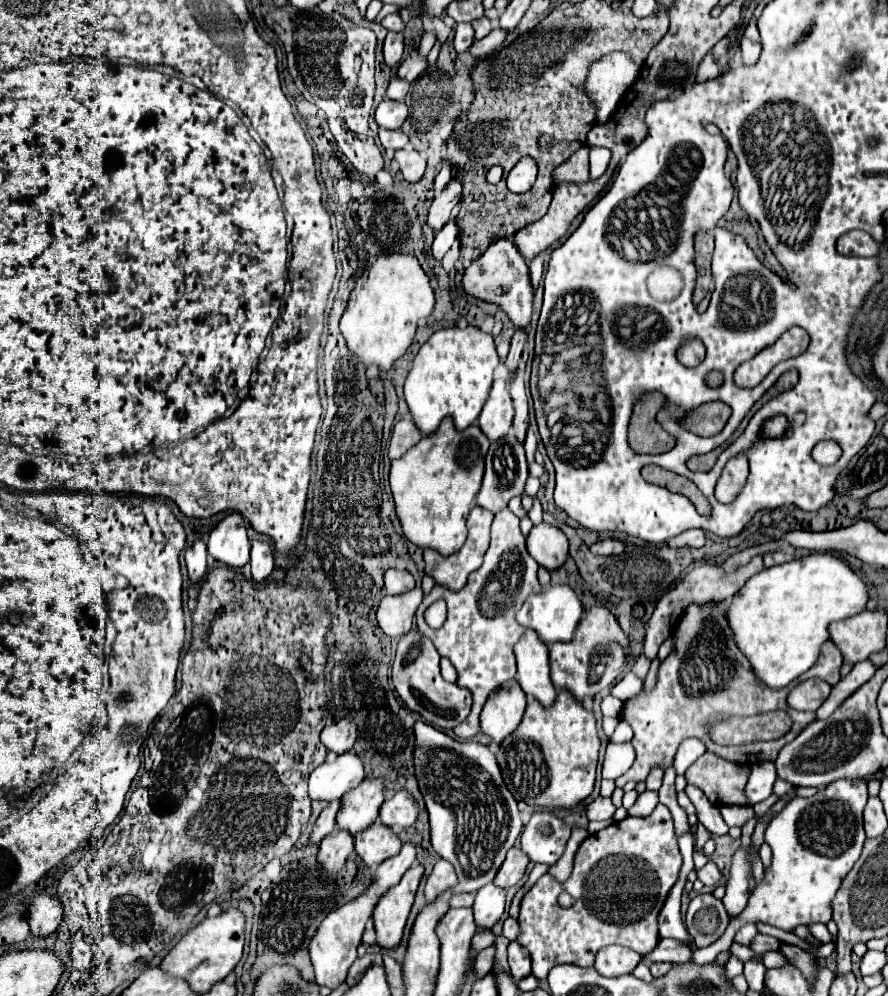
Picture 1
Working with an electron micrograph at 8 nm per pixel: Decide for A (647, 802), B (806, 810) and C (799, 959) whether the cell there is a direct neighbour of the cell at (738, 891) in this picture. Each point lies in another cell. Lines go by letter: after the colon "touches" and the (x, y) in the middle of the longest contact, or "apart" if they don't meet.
A: apart
B: touches (743, 908)
C: apart

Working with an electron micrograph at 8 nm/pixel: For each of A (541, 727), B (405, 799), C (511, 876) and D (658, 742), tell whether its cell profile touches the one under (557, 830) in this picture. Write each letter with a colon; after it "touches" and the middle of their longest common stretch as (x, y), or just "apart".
A: touches (545, 808)
B: apart
C: touches (524, 853)
D: apart

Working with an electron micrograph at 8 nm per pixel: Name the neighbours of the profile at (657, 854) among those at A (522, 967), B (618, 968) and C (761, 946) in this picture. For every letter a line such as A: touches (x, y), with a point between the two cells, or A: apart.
A: touches (528, 954)
B: touches (619, 945)
C: apart

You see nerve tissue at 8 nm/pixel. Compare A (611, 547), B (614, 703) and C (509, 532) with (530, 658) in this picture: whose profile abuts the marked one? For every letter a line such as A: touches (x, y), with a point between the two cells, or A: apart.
A: apart
B: apart
C: touches (514, 654)

